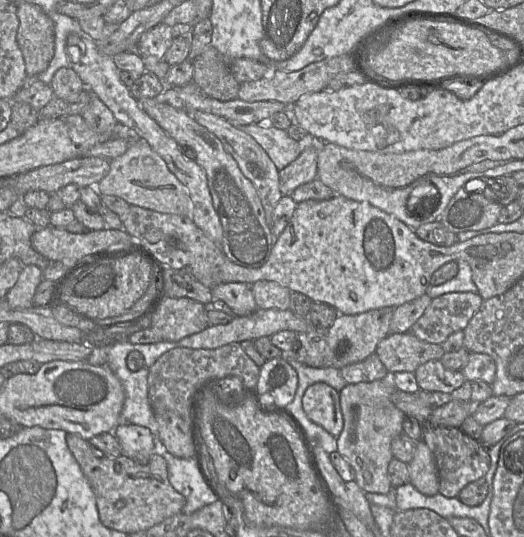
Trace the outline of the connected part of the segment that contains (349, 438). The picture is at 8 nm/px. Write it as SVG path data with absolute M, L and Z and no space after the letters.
M388 377L372 382L347 384L339 392L343 429L336 438L337 452L352 467L354 481L365 494L387 494L393 489L387 473L388 465L393 459L391 443L403 433L405 418L391 400L395 390L392 378Z

